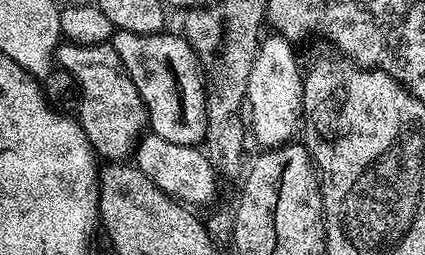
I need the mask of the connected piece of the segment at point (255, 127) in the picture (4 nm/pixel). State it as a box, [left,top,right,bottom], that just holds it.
[247,34,304,147]

